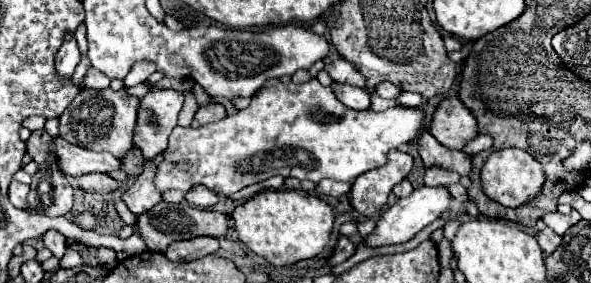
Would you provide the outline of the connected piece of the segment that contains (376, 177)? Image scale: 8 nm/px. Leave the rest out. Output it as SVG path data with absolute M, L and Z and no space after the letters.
M391 151L389 163L359 175L351 187L351 205L363 217L377 217L387 205L389 193L413 169L413 157L403 151Z

